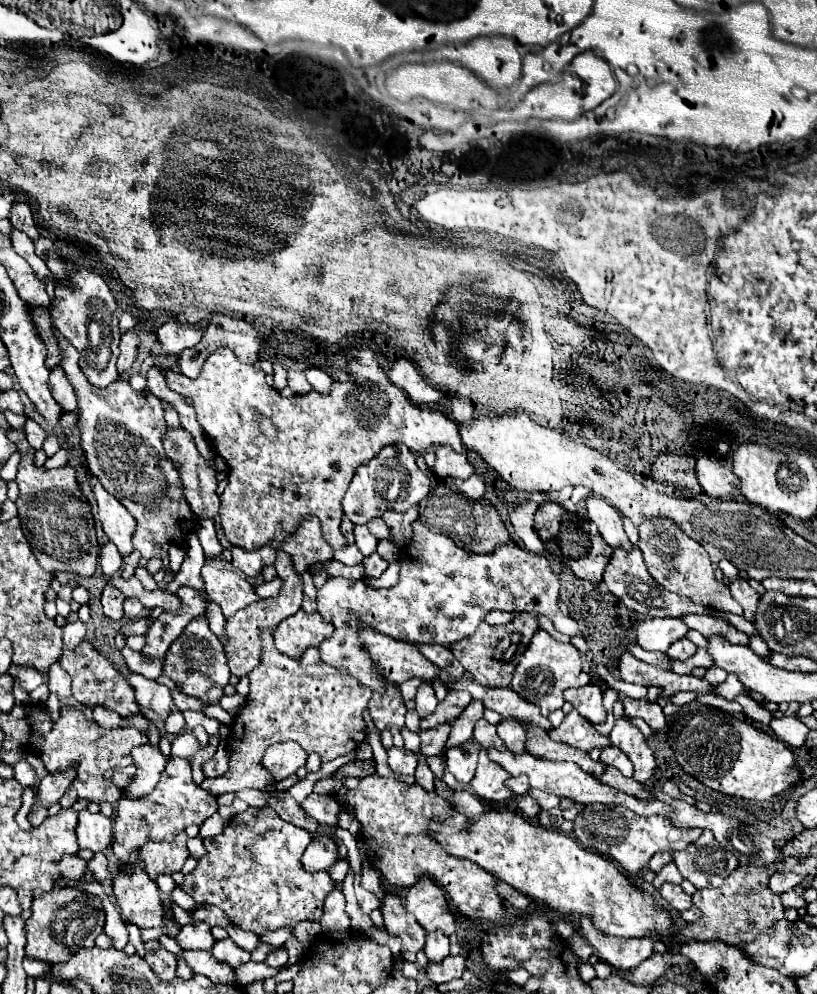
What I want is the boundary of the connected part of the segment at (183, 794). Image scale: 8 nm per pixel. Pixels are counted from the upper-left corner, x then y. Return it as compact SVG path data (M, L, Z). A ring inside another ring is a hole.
M170 755L168 765L158 781L156 789L148 795L132 801L122 797L114 807L114 827L112 827L112 851L120 861L128 861L132 849L142 847L148 839L152 841L172 841L172 837L184 831L188 825L202 825L218 809L216 795L204 791L192 781L190 763L184 757ZM164 797L172 797L164 811Z

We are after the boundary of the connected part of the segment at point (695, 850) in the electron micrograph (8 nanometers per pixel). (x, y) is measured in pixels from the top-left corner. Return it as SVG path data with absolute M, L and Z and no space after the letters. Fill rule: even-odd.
M708 829L688 845L686 851L676 851L672 857L682 877L696 889L720 887L738 867L738 857L732 851L726 851Z

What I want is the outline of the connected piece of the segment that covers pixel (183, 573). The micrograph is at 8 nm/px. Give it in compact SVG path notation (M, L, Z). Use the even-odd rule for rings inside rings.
M190 531L188 533L186 543L188 543L188 551L186 551L184 563L180 567L180 573L172 581L176 581L178 589L180 587L192 587L192 589L200 591L200 595L202 595L202 587L198 589L198 573L200 573L206 557L204 557L204 551L202 551L202 545L198 541L196 531Z

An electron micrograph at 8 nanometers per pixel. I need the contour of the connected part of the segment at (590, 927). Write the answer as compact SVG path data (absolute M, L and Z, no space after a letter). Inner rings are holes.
M588 915L580 919L580 933L596 949L600 961L608 963L618 971L632 971L654 953L652 937L642 937L642 939L612 937L608 933L598 931Z

